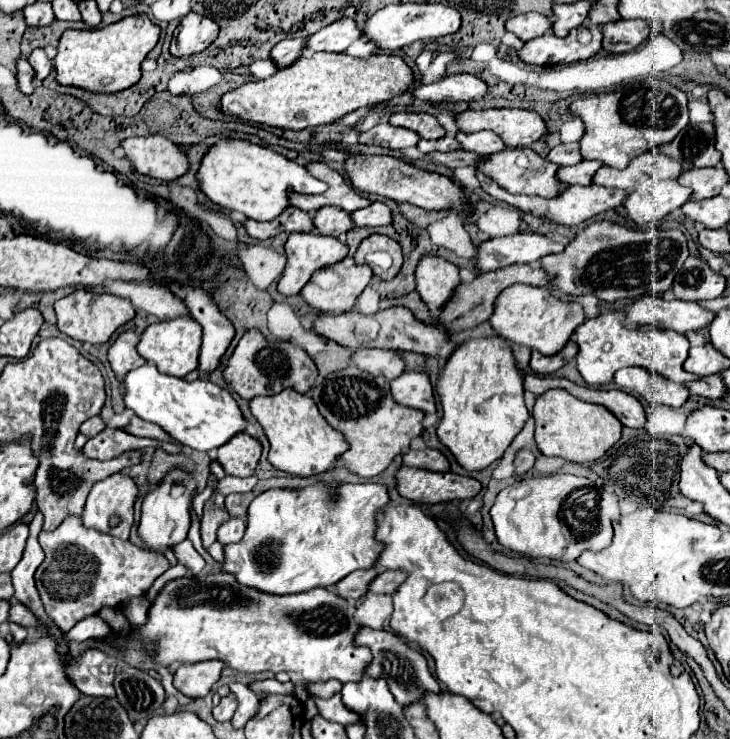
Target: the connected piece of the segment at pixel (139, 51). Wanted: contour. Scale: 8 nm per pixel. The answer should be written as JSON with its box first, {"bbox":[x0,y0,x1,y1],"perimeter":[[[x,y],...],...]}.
{"bbox":[54,16,160,94],"perimeter":[[[128,16],[116,24],[96,30],[66,30],[54,58],[56,80],[62,86],[76,86],[94,94],[116,94],[140,80],[140,64],[156,46],[160,28],[148,16]]]}

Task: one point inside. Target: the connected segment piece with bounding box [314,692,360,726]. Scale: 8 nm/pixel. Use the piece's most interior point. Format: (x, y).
(332, 709)

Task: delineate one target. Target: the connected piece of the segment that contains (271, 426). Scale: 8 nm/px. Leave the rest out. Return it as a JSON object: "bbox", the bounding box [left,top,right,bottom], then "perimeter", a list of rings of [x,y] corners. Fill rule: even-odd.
{"bbox":[250,388,348,478],"perimeter":[[[286,388],[276,396],[254,398],[250,402],[250,408],[268,436],[268,442],[270,442],[268,462],[276,470],[282,470],[300,478],[322,474],[332,470],[340,454],[348,450],[346,438],[320,416],[318,406],[308,394],[298,394],[296,390]]]}

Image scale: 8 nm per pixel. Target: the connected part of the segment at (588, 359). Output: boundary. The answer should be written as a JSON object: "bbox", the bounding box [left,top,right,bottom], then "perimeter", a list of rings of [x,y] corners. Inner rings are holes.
{"bbox":[574,312,698,386],"perimeter":[[[604,312],[580,324],[574,332],[574,338],[580,348],[576,354],[578,372],[592,386],[610,384],[614,372],[626,366],[642,366],[650,370],[652,374],[660,374],[662,378],[668,378],[678,384],[698,380],[694,374],[682,368],[684,360],[688,358],[688,348],[690,348],[688,338],[684,334],[678,334],[672,330],[656,330],[656,328],[630,330],[622,324],[622,318],[618,312]]]}

